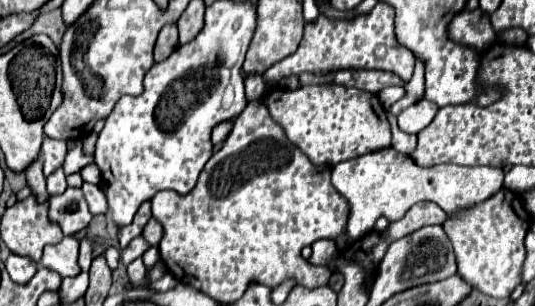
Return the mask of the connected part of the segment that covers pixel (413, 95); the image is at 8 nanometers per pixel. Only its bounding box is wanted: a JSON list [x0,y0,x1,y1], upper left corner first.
[391,59,425,115]

